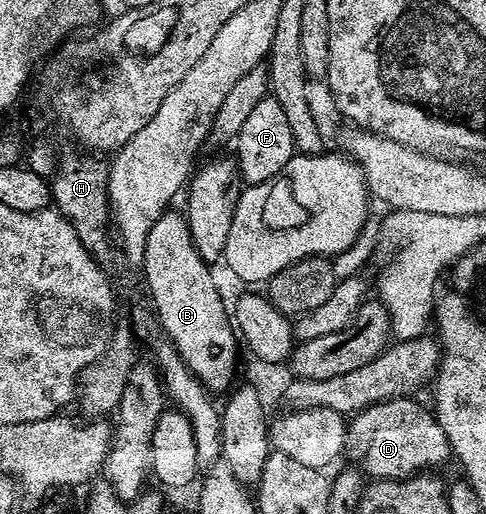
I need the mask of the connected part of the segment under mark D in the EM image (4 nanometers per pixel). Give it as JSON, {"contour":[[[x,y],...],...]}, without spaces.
{"contour":[[[415,397],[387,399],[358,412],[347,423],[343,450],[346,458],[363,463],[362,470],[368,476],[380,479],[406,479],[420,469],[435,469],[431,467],[439,467],[452,458],[445,429],[435,419],[434,410],[422,407]]]}

